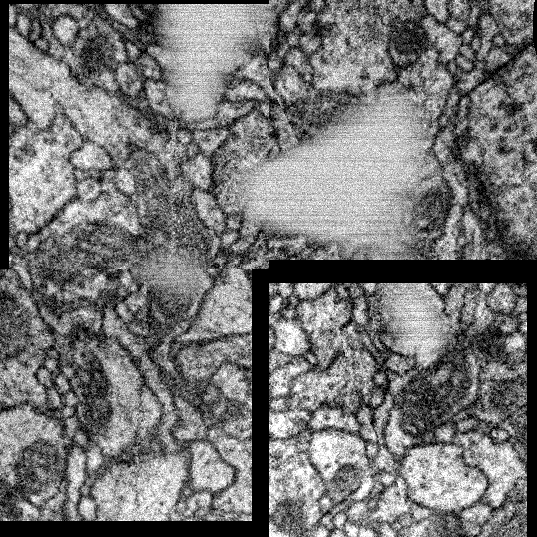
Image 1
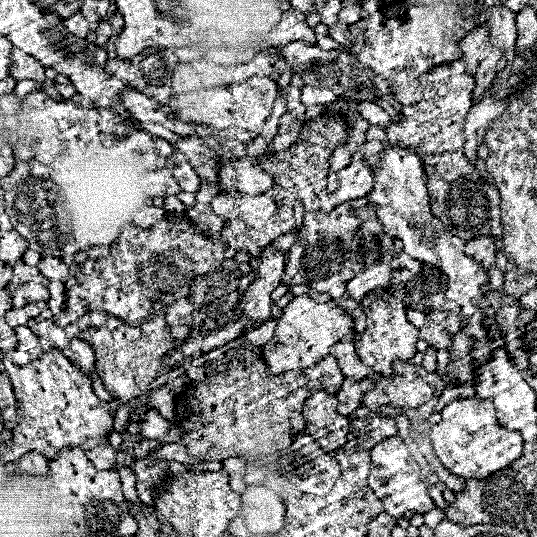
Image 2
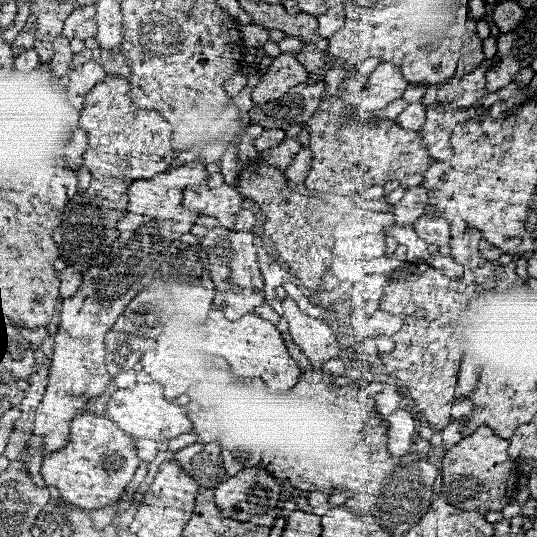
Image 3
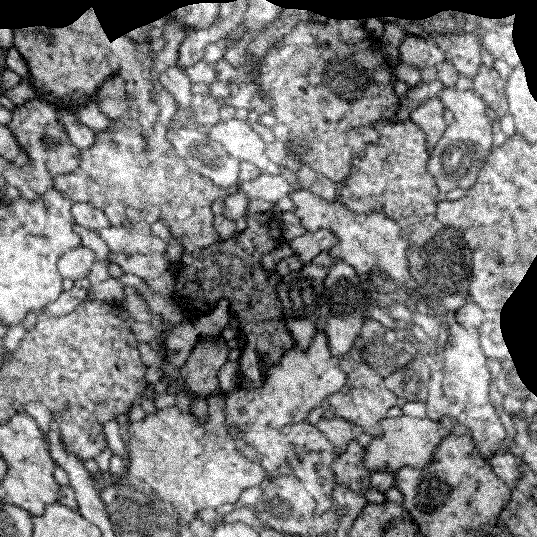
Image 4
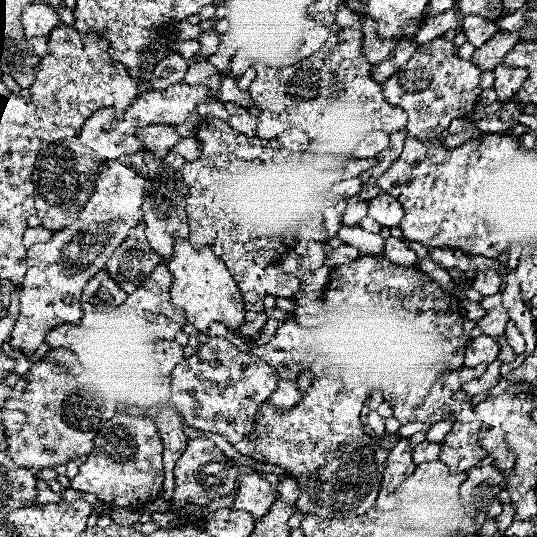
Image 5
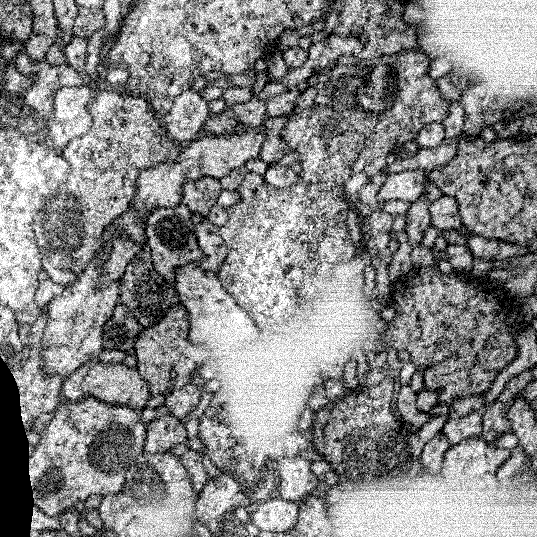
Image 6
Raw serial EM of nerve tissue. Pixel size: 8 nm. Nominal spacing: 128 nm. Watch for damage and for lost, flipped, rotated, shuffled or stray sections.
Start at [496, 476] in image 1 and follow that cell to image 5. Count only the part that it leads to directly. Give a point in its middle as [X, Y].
[51, 293]

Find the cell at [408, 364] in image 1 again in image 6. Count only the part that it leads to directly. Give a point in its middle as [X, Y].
[120, 332]

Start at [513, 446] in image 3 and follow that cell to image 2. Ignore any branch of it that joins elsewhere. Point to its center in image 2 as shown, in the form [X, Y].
[33, 464]

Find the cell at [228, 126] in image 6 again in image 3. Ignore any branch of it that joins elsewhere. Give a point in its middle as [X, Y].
[269, 139]

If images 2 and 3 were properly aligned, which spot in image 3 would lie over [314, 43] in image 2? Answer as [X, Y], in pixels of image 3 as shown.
[278, 90]

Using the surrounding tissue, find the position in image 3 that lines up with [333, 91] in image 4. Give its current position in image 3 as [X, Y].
[172, 48]

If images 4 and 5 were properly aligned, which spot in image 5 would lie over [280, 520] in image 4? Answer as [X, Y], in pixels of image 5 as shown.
[216, 481]

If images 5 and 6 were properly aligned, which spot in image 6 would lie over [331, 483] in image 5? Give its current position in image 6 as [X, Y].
[373, 468]

